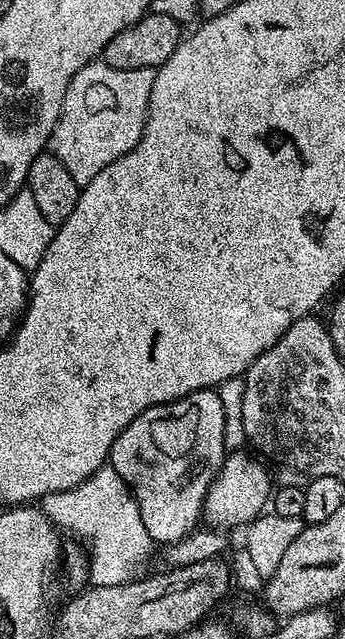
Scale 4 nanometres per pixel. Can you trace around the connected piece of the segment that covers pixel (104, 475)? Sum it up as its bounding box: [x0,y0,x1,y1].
[41,465,153,587]

